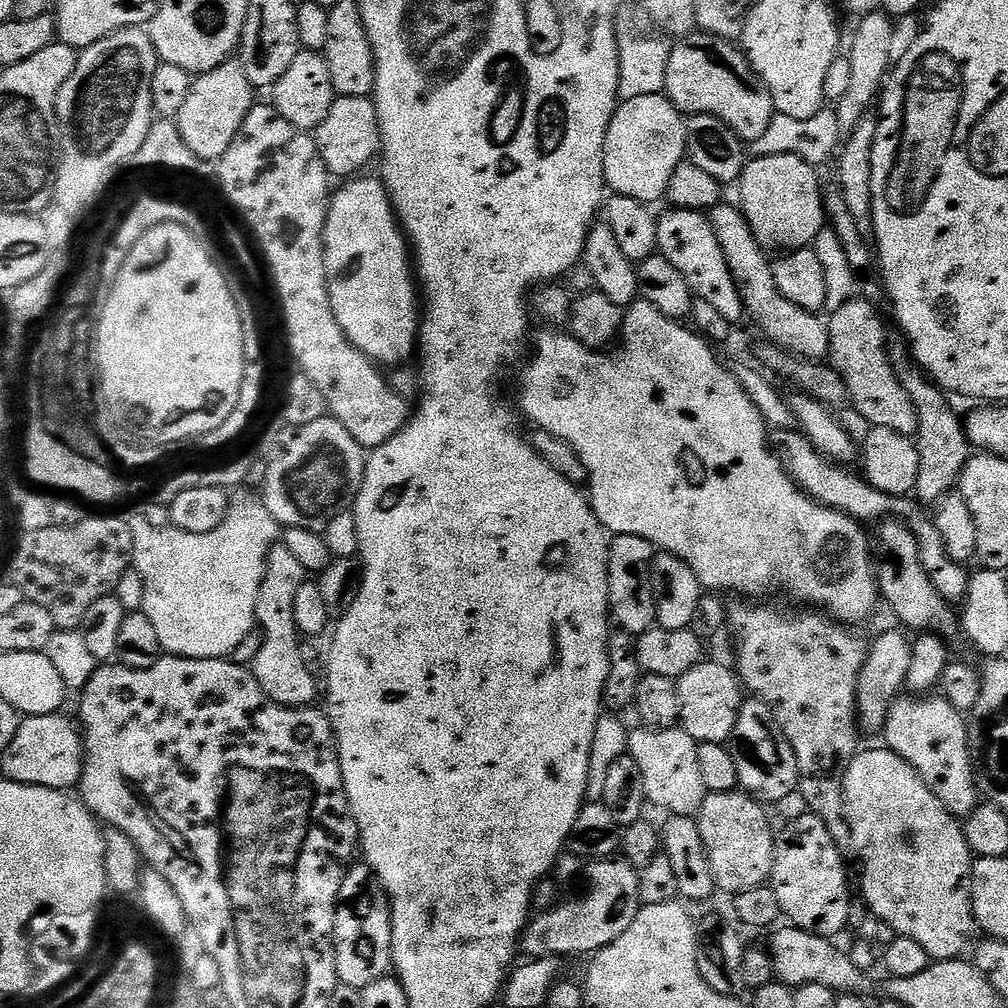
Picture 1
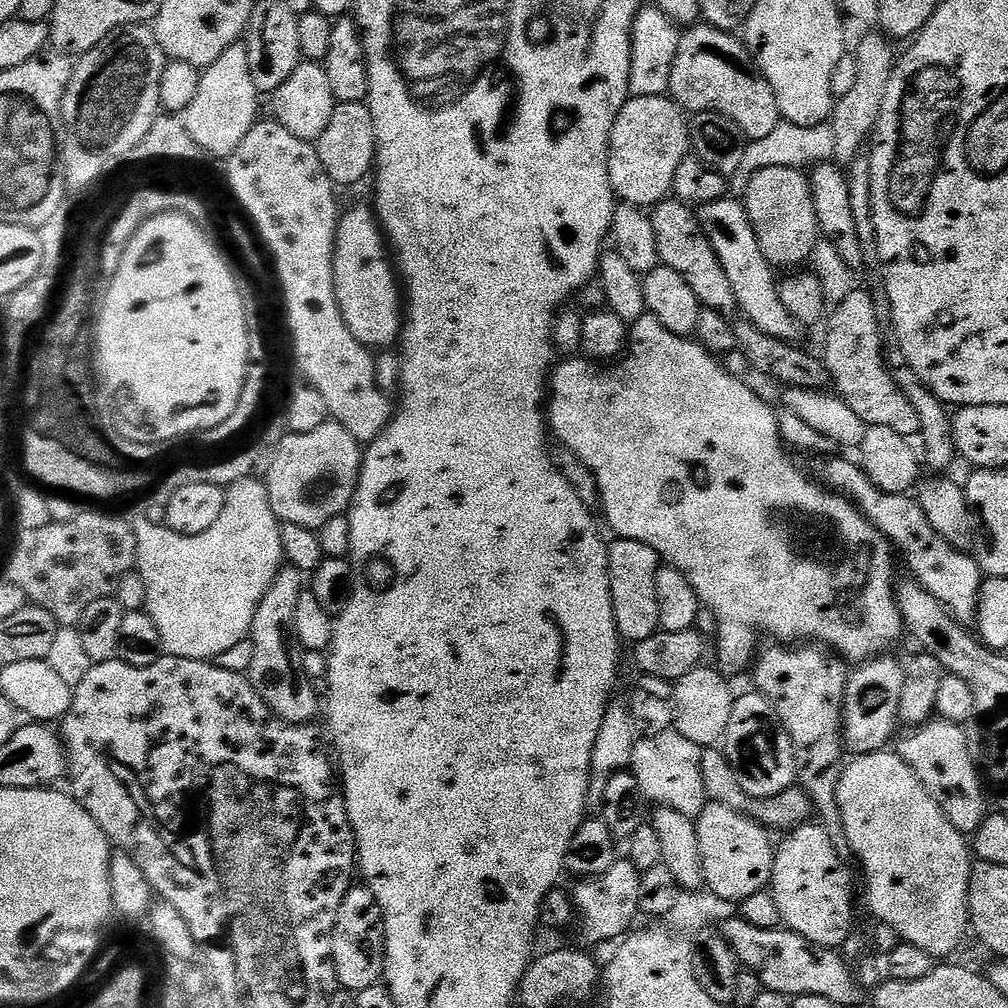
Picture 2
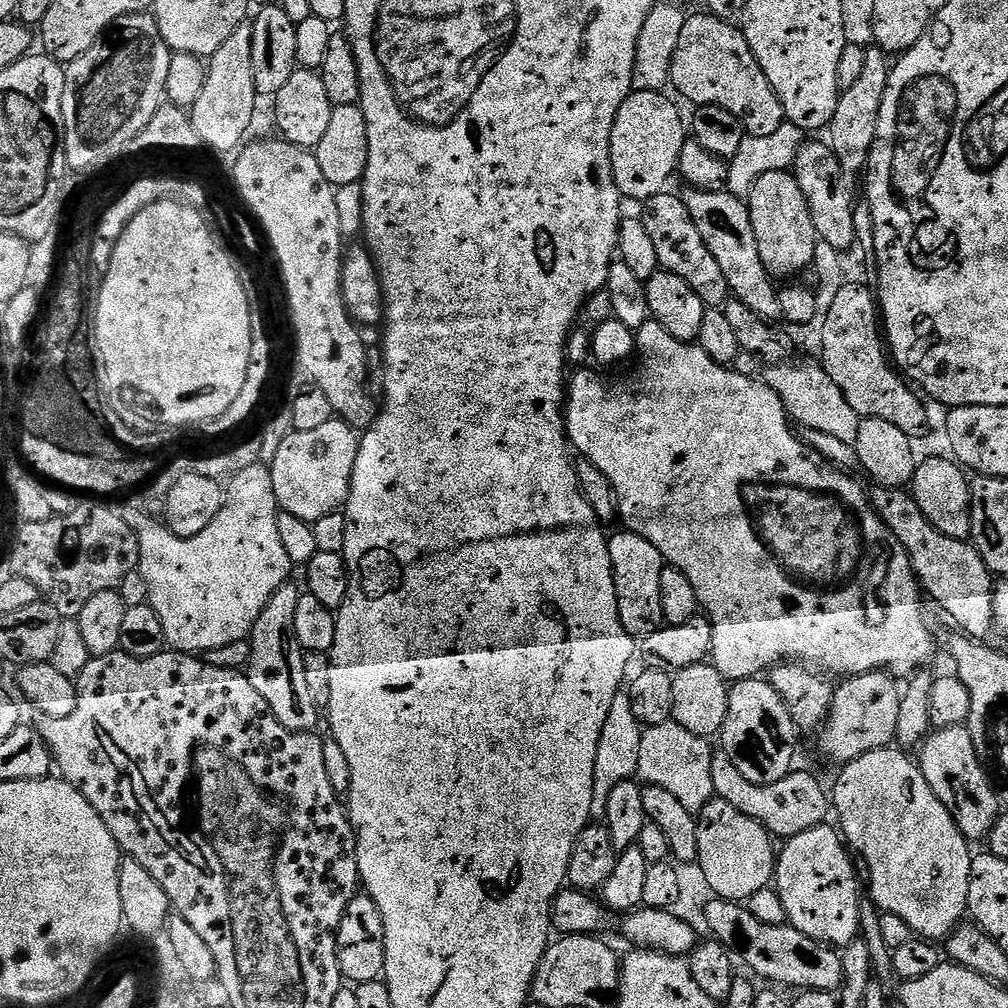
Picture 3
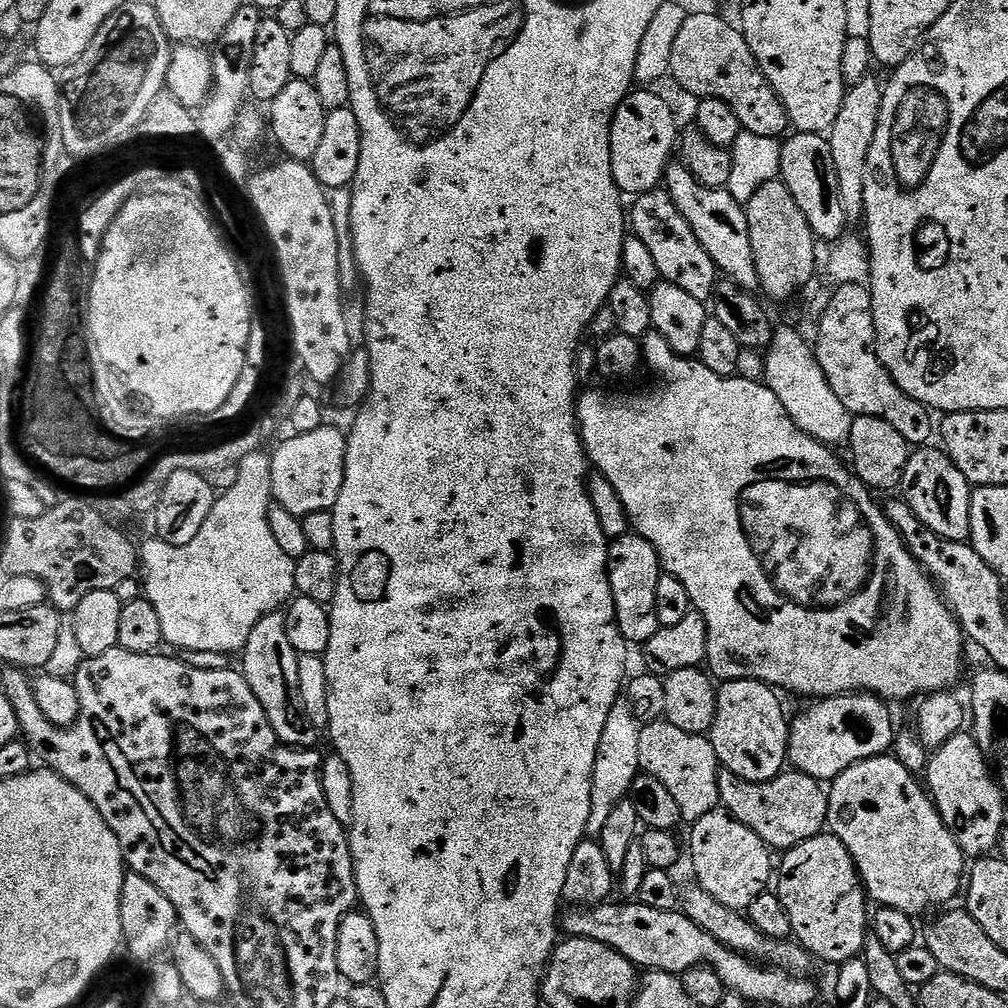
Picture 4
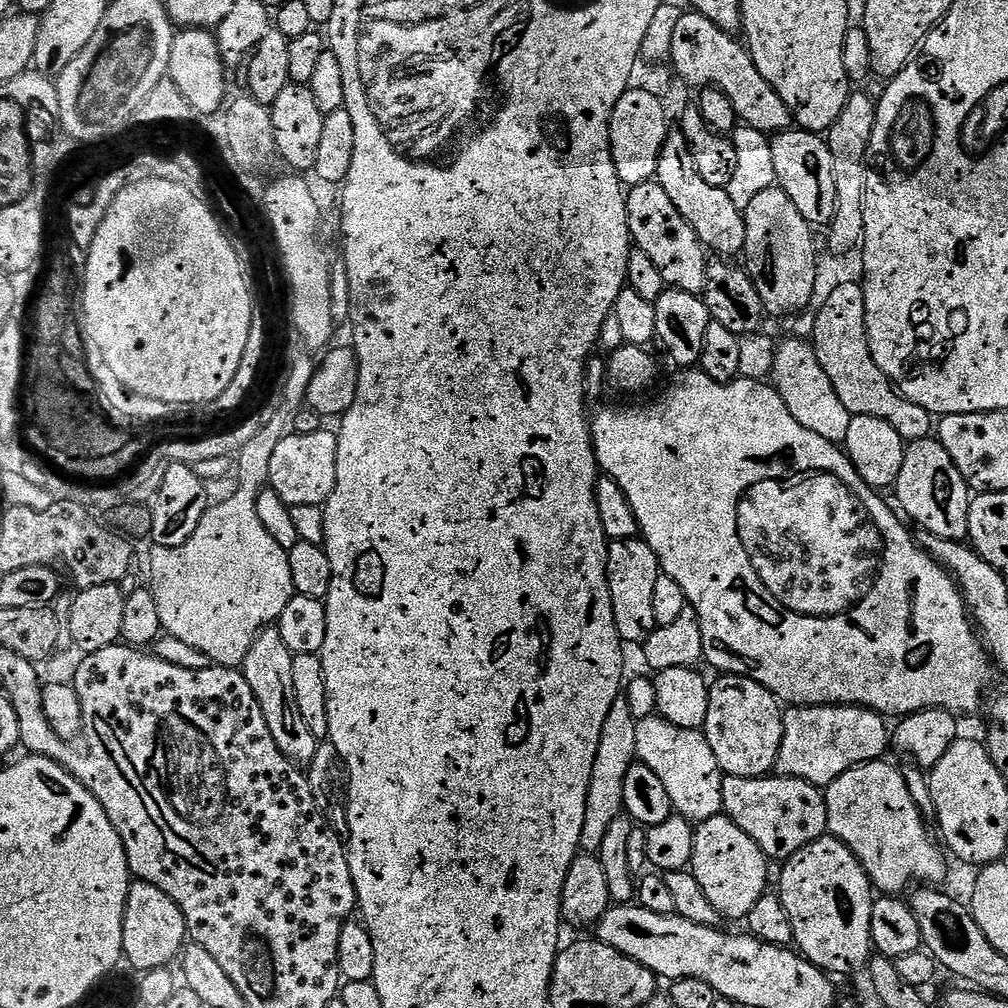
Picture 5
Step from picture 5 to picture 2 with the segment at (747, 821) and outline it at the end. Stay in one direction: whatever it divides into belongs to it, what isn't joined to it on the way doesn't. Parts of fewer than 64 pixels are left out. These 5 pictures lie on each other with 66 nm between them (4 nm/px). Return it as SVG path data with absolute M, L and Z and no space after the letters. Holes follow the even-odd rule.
M716 746L705 747L702 751L702 782L704 783L704 794L709 801L719 802L743 812L745 816L751 816L752 819L757 820L769 830L798 828L802 824L809 823L814 812L812 800L799 786L787 788L782 790L780 794L774 794L761 800L748 796L746 790L742 790L742 786L738 782L738 774L734 774L734 770L728 759L724 757L723 751Z

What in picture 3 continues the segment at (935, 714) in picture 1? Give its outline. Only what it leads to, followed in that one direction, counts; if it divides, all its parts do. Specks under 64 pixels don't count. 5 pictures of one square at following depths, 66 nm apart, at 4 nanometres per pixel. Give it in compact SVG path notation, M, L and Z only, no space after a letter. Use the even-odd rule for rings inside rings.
M967 727L942 728L933 731L923 741L918 754L920 754L920 760L918 756L920 772L926 778L938 802L942 802L942 806L946 806L948 813L956 817L956 825L965 840L983 841L994 826L996 817L1001 815L1002 804L998 799L997 789L982 763L977 741L969 734Z

